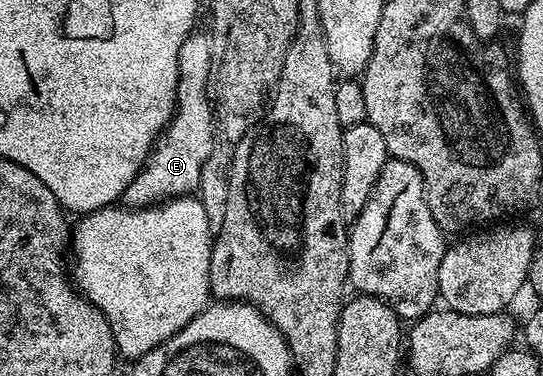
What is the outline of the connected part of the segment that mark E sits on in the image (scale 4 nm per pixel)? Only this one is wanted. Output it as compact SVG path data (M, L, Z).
M193 31L188 34L178 53L178 87L176 109L172 112L167 127L156 139L144 165L126 187L123 204L130 209L142 209L161 199L192 195L199 190L202 179L202 163L218 145L218 130L208 100L208 76L212 58L212 39L207 32Z

